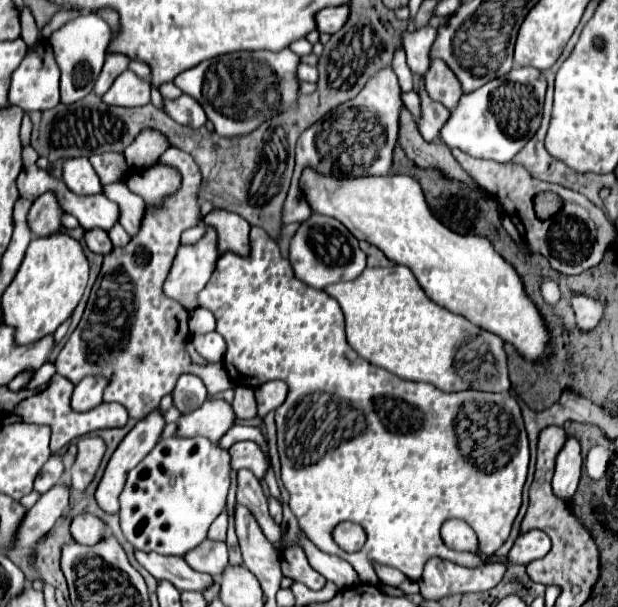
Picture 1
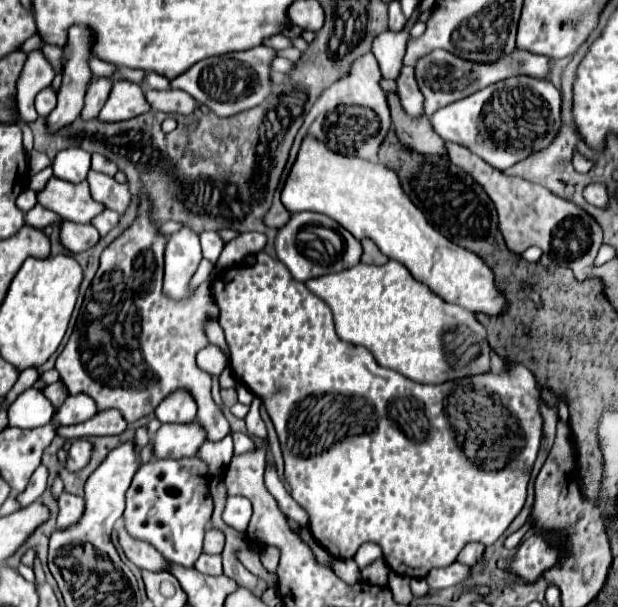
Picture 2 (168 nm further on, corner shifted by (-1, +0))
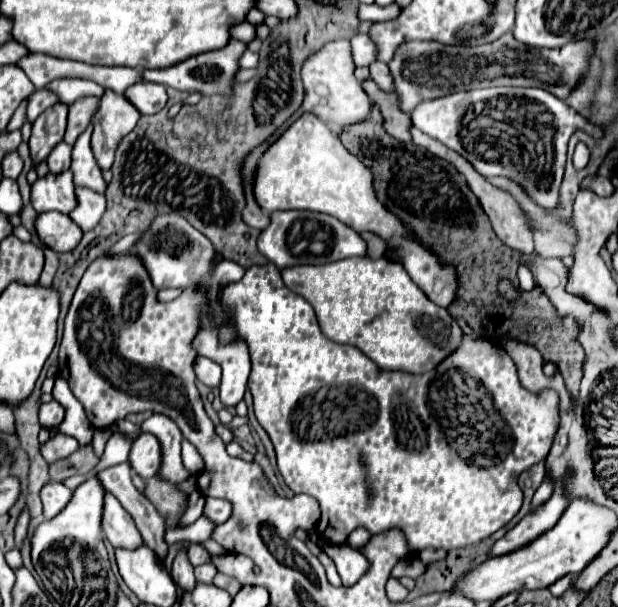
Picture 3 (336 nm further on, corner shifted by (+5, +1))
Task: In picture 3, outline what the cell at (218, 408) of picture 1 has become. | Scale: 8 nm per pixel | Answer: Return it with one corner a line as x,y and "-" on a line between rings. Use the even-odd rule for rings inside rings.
140,434
130,450
130,464
142,478
156,476
162,466
162,446
154,434

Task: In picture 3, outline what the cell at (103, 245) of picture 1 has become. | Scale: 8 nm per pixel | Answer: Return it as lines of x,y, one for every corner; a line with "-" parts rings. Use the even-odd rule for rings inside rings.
60,212
40,214
36,220
36,230
42,244
54,252
72,252
82,238
80,226
76,226
70,216

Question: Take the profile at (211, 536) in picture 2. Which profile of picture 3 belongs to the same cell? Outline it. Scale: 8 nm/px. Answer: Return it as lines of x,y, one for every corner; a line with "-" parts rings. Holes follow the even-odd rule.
192,544
192,546
188,548
188,558
190,558
192,566
198,566
198,564
208,562
210,554
208,554
208,550
206,550
202,544

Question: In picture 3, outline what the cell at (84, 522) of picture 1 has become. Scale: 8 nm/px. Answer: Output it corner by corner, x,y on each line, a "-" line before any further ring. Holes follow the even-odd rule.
48,482
42,488
42,504
44,504
44,516
46,520
54,518
56,514
60,514
60,510
66,508
66,504
72,498
72,490
66,488
60,482

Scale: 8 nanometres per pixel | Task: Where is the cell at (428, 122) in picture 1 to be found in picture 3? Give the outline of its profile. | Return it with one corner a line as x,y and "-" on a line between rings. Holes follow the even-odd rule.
374,62
370,66
370,74
372,74
372,80
384,90
384,92
392,92
394,90
394,78
390,74
390,68
388,64
384,62

